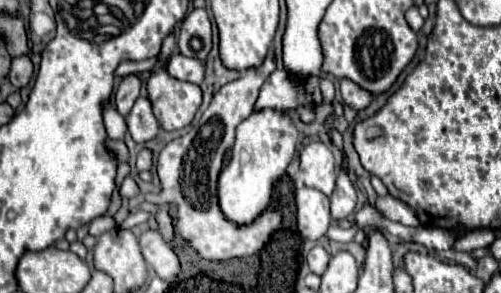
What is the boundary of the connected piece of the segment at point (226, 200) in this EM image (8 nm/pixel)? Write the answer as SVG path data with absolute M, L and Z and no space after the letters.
M262 109L238 125L232 159L222 169L218 179L220 207L230 221L236 225L248 225L270 207L274 199L274 185L286 173L286 167L290 165L296 151L296 141L298 131L286 111Z

